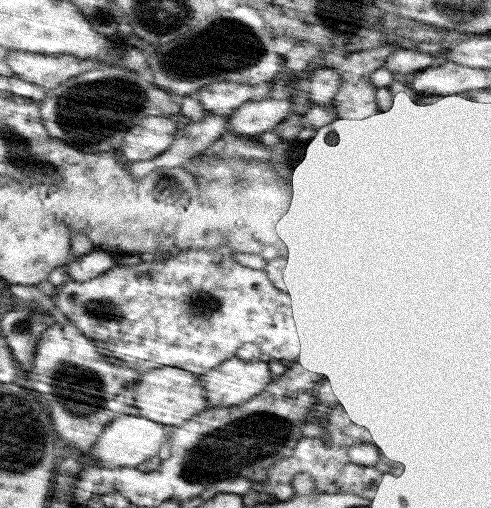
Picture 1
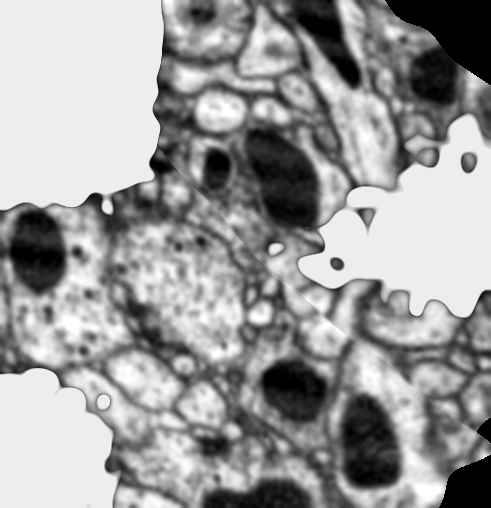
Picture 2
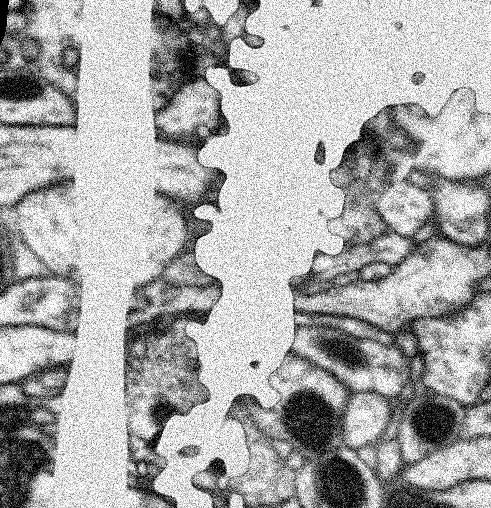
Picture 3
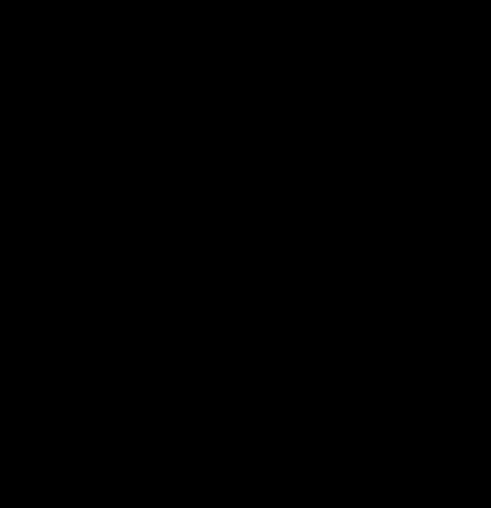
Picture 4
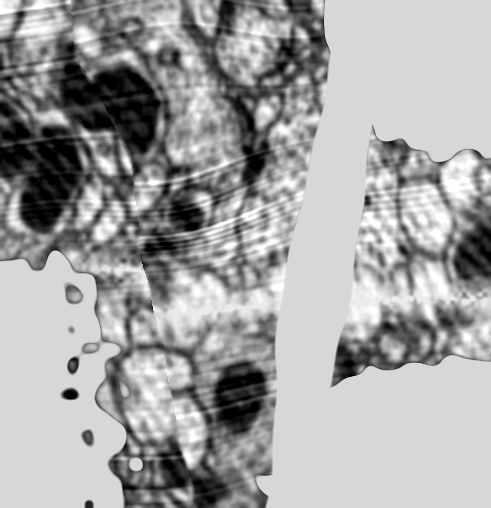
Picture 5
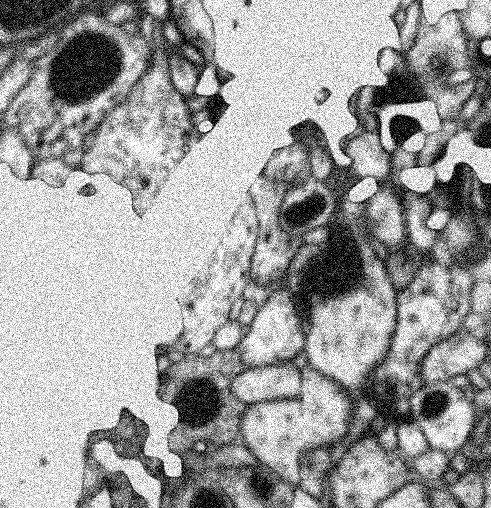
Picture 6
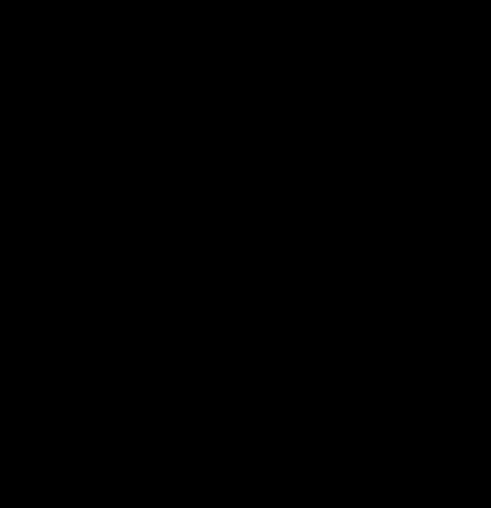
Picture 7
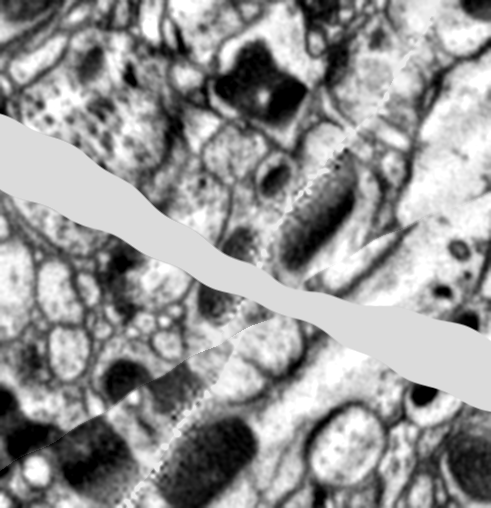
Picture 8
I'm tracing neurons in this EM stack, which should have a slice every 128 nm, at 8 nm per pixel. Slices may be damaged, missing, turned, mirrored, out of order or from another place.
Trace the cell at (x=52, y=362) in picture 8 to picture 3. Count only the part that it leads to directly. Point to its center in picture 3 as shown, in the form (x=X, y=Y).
(x=292, y=399)

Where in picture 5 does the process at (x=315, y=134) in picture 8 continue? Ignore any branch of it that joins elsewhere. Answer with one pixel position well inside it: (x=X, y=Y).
(x=144, y=190)

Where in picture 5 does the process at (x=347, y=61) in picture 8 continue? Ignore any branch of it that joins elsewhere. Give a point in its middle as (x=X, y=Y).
(x=32, y=46)

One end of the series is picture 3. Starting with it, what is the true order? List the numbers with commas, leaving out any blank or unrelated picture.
3, 1, 5, 6, 2, 8

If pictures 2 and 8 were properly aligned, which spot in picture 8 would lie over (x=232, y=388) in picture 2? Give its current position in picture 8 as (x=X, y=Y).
(x=106, y=353)

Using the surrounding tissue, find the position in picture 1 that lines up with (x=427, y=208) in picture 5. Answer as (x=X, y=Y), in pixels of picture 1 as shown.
(x=181, y=404)

